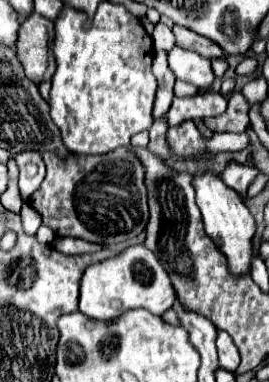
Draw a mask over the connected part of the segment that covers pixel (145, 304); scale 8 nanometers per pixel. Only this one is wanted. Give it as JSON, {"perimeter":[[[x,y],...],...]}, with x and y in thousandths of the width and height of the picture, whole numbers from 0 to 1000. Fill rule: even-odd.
{"perimeter":[[[494,641],[420,678],[390,678],[323,699],[301,730],[294,814],[353,840],[420,840],[480,809],[546,809],[606,825],[651,793],[651,757],[621,709],[539,641]]]}

